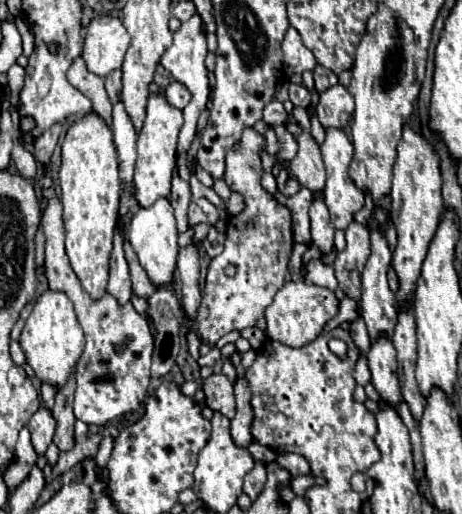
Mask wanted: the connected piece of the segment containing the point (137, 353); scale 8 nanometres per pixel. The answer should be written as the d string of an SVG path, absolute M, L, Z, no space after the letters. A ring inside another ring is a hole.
M50 169L40 177L42 195L48 199L48 207L42 215L42 229L46 235L46 277L52 291L64 291L74 303L78 321L86 335L86 347L76 363L76 397L74 415L88 425L104 425L124 413L134 413L142 407L150 387L150 357L152 357L152 335L144 315L136 313L132 303L118 305L118 301L104 293L100 299L90 299L82 289L70 259L64 251L64 223L62 203L54 195Z

